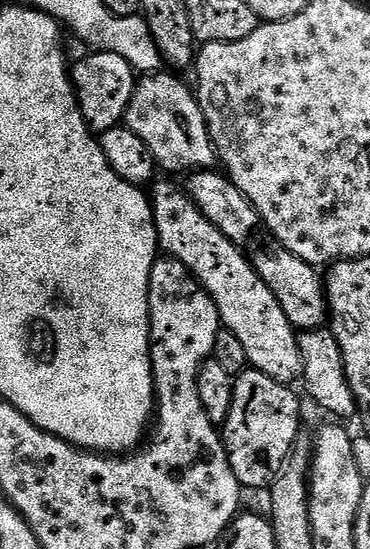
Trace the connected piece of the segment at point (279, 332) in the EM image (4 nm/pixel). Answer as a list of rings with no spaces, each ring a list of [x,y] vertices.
[[[157,181],[150,190],[152,219],[156,225],[156,240],[159,249],[182,263],[191,272],[193,278],[199,282],[205,293],[212,298],[220,313],[221,327],[234,332],[234,336],[238,336],[242,348],[246,348],[246,356],[251,369],[260,370],[266,376],[285,384],[295,383],[295,378],[297,381],[302,374],[298,334],[293,330],[286,312],[282,312],[282,304],[278,304],[274,292],[270,292],[266,283],[257,276],[256,269],[244,254],[245,251],[235,246],[225,234],[218,232],[218,228],[214,228],[214,224],[210,224],[206,216],[202,216],[200,209],[194,205],[181,187],[179,190],[178,187],[171,186],[168,182],[159,182]]]

